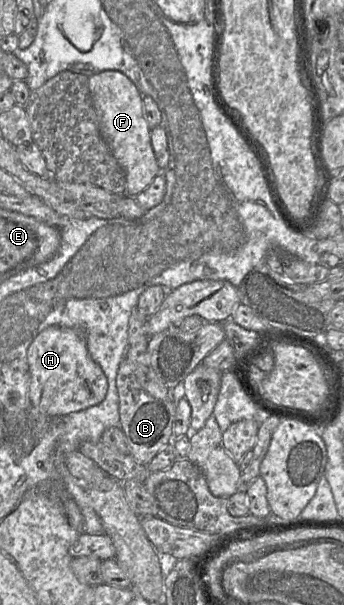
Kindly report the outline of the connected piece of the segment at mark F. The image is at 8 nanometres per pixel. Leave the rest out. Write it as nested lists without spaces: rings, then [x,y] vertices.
[[[106,70],[89,76],[88,87],[101,135],[125,171],[126,186],[122,195],[135,197],[162,172],[151,145],[151,128],[143,116],[142,94],[125,74],[117,70]]]

